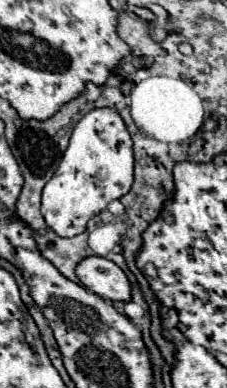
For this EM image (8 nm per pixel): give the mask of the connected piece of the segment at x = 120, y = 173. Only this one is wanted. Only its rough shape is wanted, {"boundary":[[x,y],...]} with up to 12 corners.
{"boundary":[[114,109],[74,125],[42,215],[86,231],[132,181],[132,139]]}

